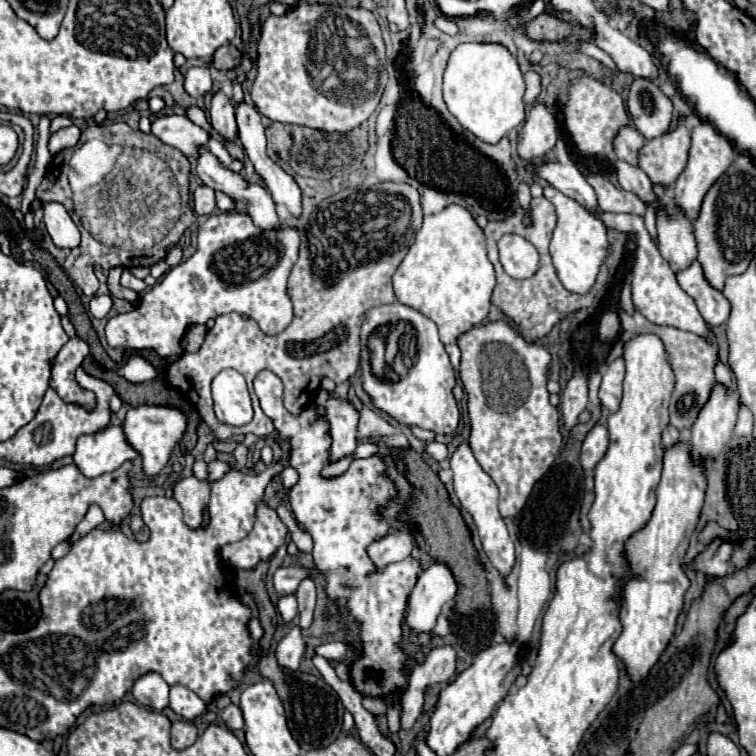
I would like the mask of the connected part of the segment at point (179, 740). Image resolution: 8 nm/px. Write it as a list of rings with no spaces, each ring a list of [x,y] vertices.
[[[179,720],[179,722],[173,722],[173,726],[171,726],[171,744],[177,750],[191,746],[197,736],[199,736],[199,732],[197,732],[195,724],[191,724],[191,722]]]

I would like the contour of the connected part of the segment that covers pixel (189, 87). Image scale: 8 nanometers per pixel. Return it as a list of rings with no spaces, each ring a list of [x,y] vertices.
[[[189,68],[185,74],[185,92],[193,98],[201,98],[211,90],[209,68]]]

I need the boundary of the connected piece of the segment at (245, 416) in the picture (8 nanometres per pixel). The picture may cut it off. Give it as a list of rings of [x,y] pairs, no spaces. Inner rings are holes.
[[[223,370],[213,380],[213,400],[217,420],[229,426],[251,422],[253,408],[245,378],[237,370]]]

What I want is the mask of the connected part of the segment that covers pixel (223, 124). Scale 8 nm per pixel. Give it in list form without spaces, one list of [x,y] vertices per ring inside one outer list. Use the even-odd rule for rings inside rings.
[[[217,92],[211,100],[211,108],[209,108],[209,120],[211,126],[227,140],[227,142],[235,142],[237,140],[237,122],[235,122],[235,110],[233,104],[229,102],[229,96],[225,96],[223,92]]]

